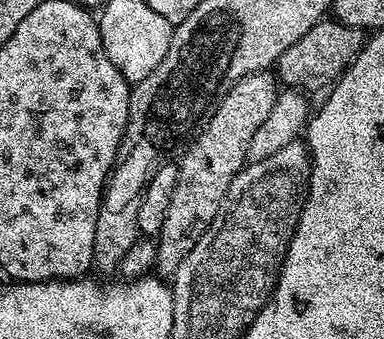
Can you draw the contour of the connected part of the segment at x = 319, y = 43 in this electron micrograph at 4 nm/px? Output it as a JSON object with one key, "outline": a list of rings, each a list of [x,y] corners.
{"outline":[[[327,17],[321,23],[312,25],[312,29],[308,29],[308,33],[300,37],[300,41],[284,49],[276,64],[277,78],[290,89],[301,89],[306,93],[325,92],[338,82],[342,72],[361,53],[366,41],[363,28],[344,25],[333,17]]]}

